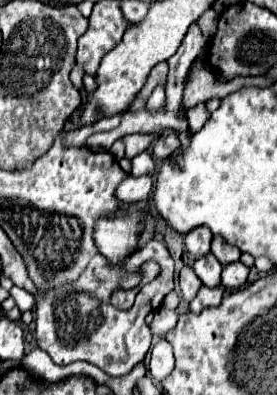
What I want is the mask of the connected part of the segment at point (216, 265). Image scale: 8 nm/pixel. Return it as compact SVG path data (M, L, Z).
M212 254L198 258L192 268L194 268L196 276L202 280L204 286L210 286L210 288L212 288L212 286L218 286L218 284L220 284L222 264L220 264Z

